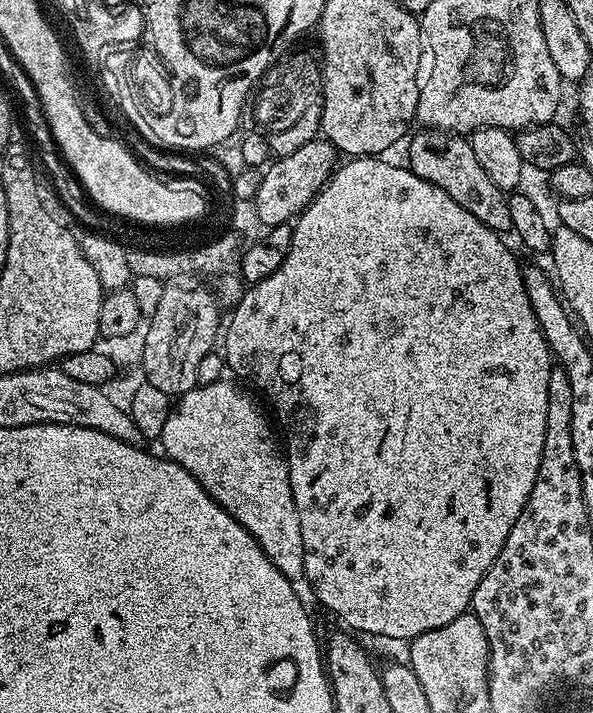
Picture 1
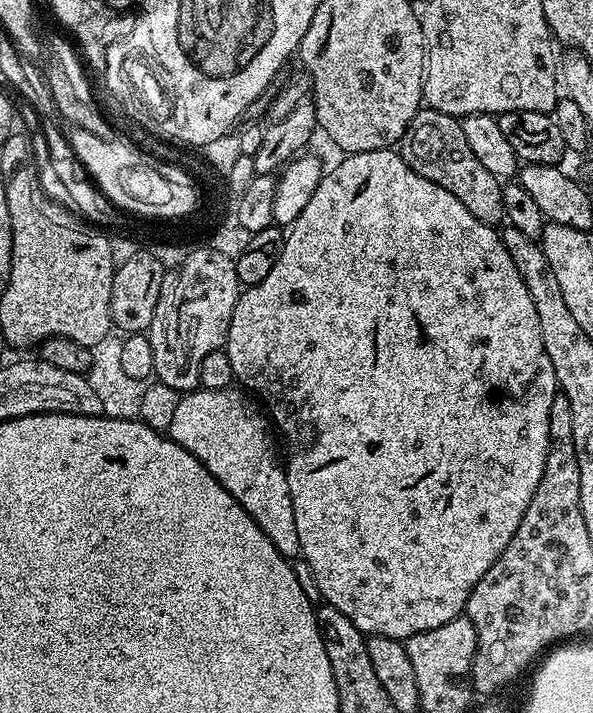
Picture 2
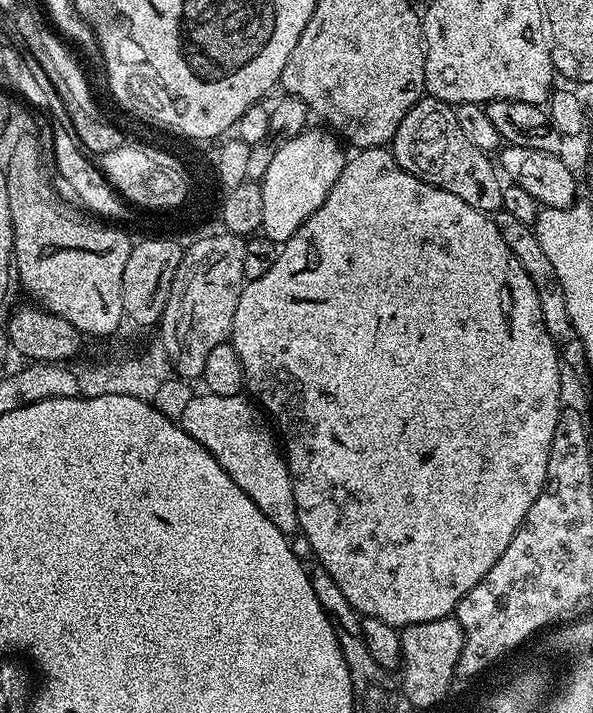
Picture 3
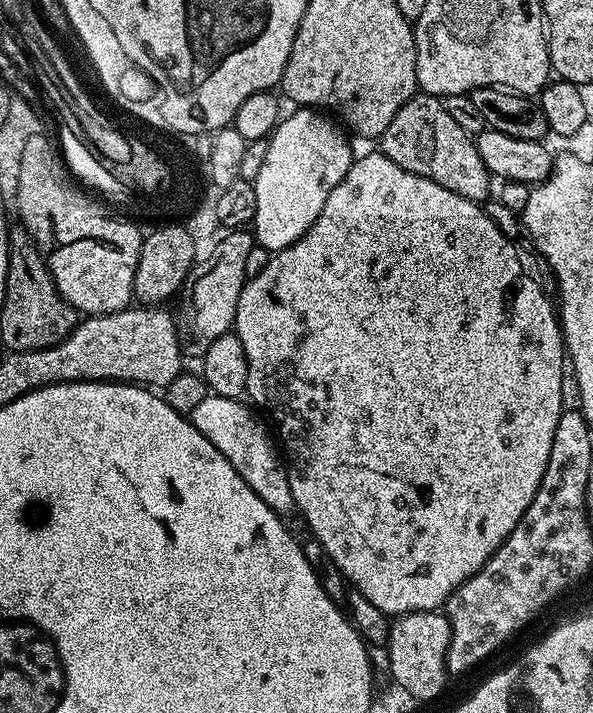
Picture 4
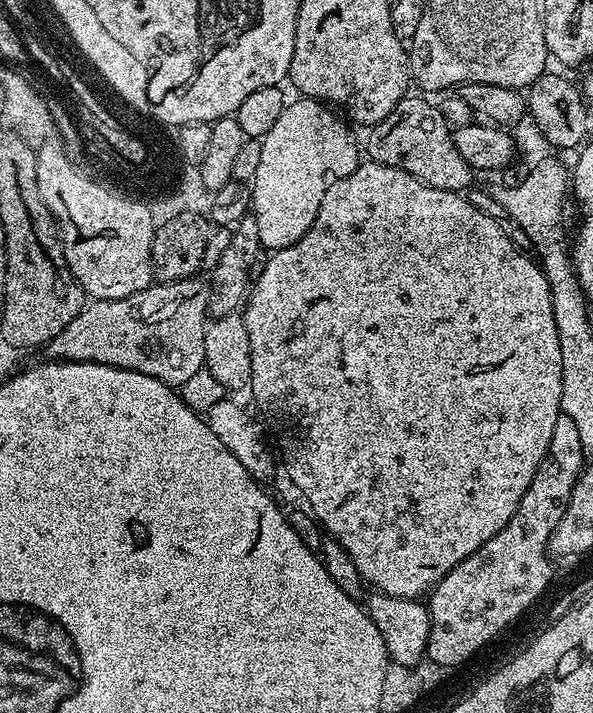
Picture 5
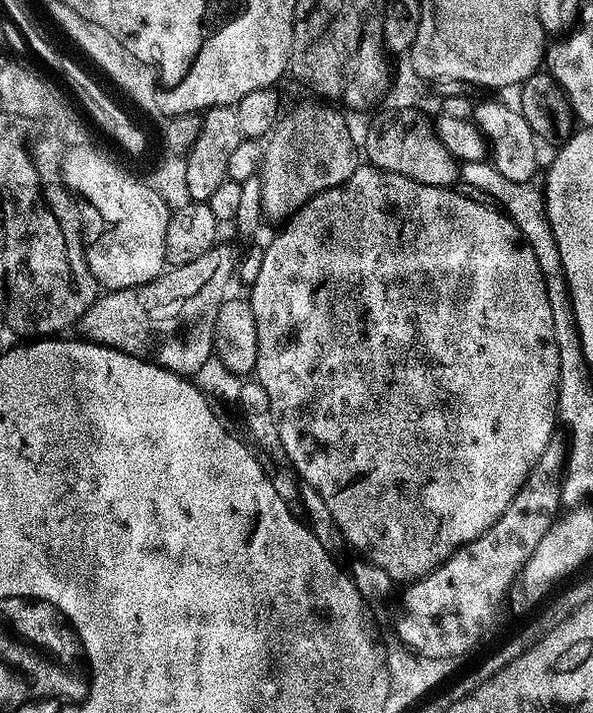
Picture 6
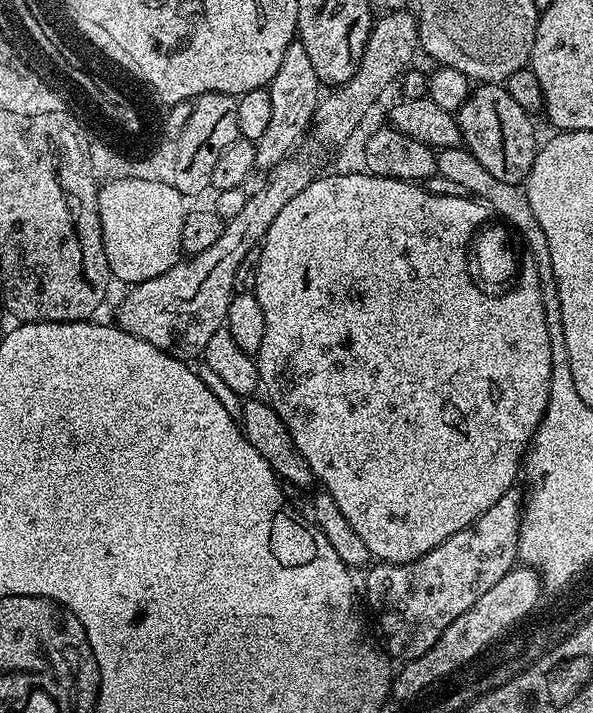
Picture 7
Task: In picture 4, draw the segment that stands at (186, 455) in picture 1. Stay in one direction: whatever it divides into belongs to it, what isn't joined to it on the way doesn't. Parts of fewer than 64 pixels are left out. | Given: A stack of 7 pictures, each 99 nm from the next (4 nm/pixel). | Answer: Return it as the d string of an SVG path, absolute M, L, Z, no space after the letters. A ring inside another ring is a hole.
M210 394L202 398L198 406L194 406L190 419L198 431L206 434L210 442L214 442L215 448L222 453L222 458L226 458L226 462L230 462L230 466L234 466L234 470L242 474L242 482L246 482L246 486L250 486L250 490L254 490L254 494L258 494L258 498L262 498L262 502L266 502L270 510L284 518L296 506L294 494L290 490L288 470L277 445L274 440L272 445L267 430L256 421L255 414L257 415L243 399Z

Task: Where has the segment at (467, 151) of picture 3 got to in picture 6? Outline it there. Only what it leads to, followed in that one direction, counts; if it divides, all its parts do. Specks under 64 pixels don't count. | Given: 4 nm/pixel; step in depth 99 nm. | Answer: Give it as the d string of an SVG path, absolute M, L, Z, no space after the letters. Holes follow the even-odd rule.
M416 110L401 111L384 125L376 124L364 136L364 156L369 165L380 172L398 174L426 186L449 187L453 183L458 161L436 139L433 129Z

